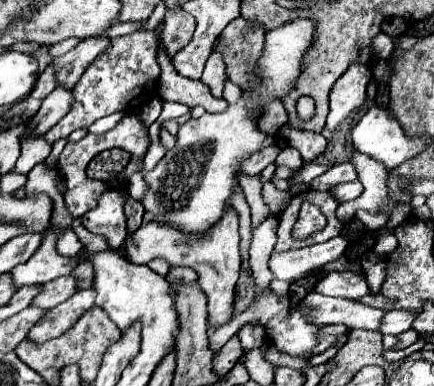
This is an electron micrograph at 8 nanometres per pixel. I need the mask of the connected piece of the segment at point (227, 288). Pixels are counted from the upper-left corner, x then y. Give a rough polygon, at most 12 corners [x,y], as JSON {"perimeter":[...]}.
{"perimeter":[[227,209],[207,237],[155,221],[123,241],[137,265],[155,257],[191,267],[207,323],[233,317],[241,271],[239,217]]}

